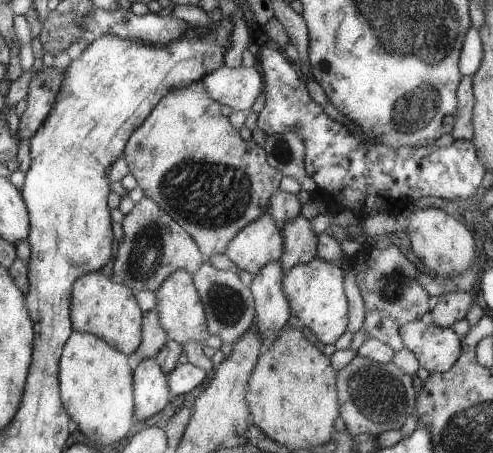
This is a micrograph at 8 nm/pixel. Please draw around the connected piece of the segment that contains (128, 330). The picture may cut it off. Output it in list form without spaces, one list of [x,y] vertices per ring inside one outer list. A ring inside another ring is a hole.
[[[91,272],[82,278],[79,284],[75,284],[75,300],[71,300],[70,305],[70,316],[75,316],[75,331],[97,336],[127,355],[135,354],[142,340],[144,314],[133,290],[103,276],[102,272]]]

